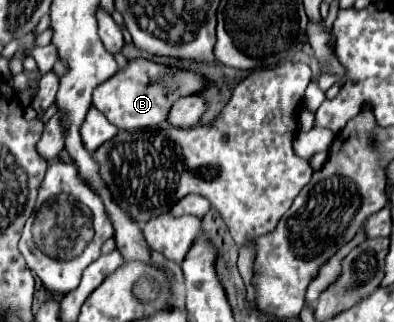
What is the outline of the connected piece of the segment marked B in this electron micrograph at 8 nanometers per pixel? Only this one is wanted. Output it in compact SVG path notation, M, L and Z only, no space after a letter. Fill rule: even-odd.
M138 58L130 60L124 70L118 70L110 80L96 86L94 106L108 118L108 122L118 126L120 130L148 128L166 122L172 102L182 96L194 94L198 88L202 88L202 78L194 72L170 70L150 60Z

